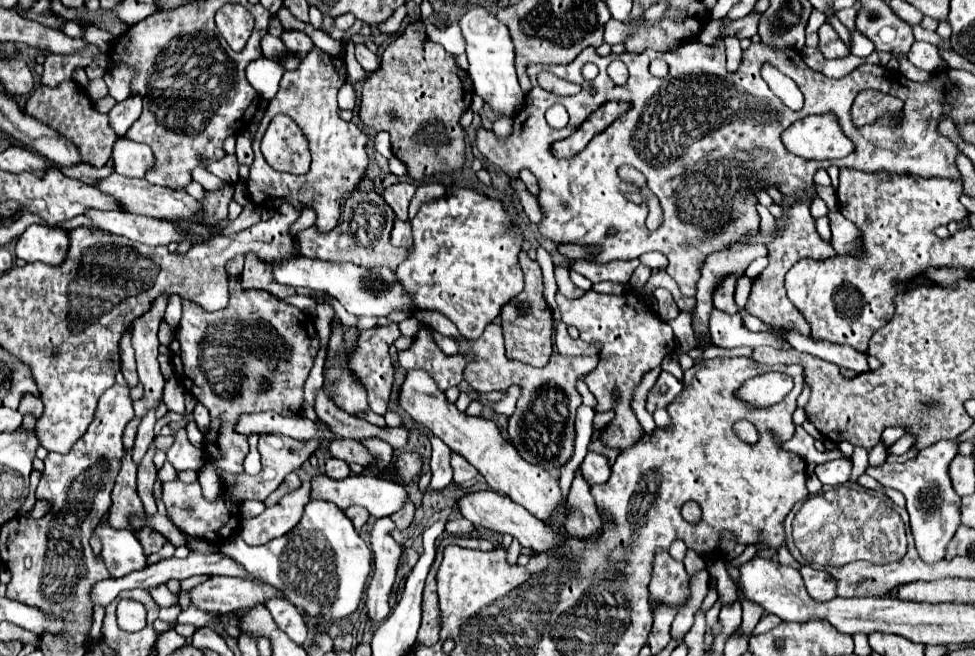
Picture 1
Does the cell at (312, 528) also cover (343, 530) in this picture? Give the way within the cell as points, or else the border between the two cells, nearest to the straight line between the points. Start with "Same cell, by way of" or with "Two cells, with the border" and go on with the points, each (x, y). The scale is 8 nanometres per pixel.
Same cell, by way of (328, 523)

